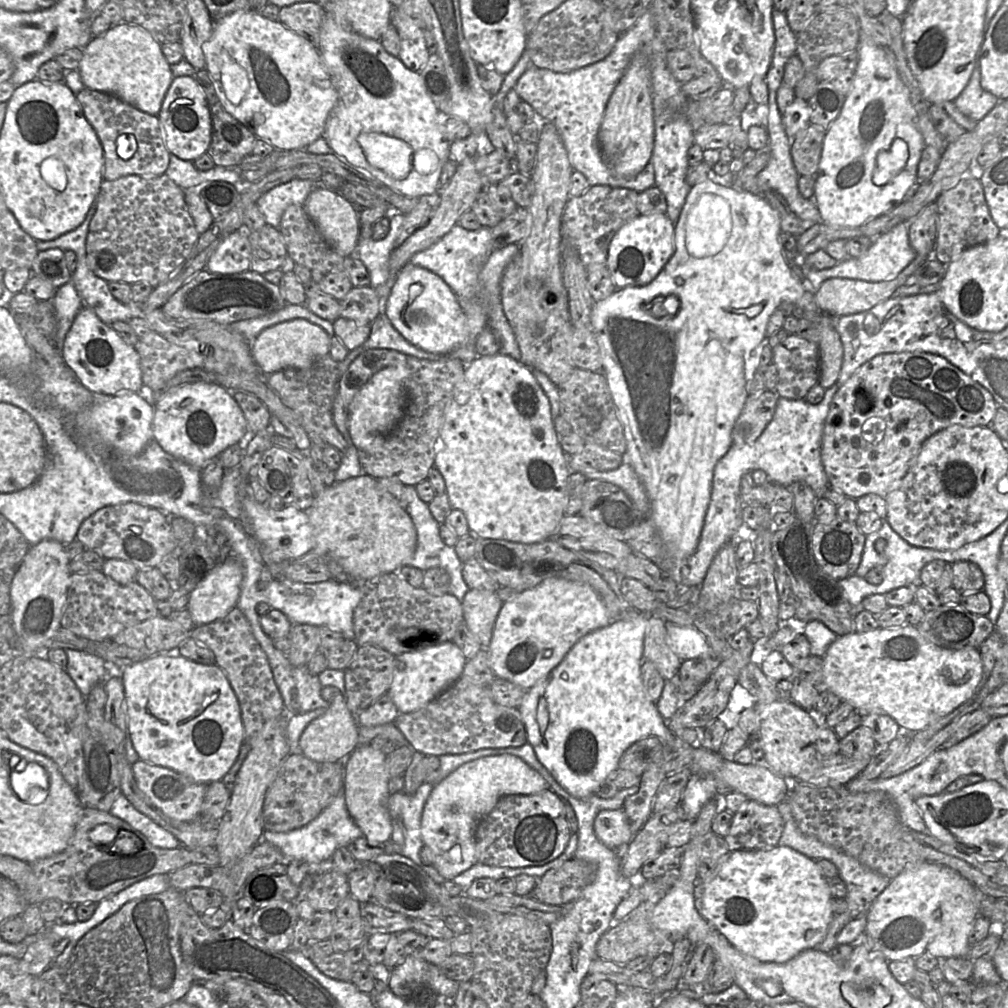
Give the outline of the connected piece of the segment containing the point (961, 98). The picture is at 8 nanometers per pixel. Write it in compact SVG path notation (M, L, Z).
M976 65L966 87L954 100L959 111L976 122L986 116L1000 101L995 95L982 88L980 77L980 69Z

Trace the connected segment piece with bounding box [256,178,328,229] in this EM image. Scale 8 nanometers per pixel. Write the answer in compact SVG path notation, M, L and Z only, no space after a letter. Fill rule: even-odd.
M293 178L287 183L278 185L256 202L267 224L278 229L285 209L292 204L303 206L308 195L317 188L328 188L320 181Z

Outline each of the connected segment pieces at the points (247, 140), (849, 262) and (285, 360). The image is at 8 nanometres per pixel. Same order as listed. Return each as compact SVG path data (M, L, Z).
M206 69L198 70L195 80L205 95L212 120L212 139L206 154L216 166L235 168L244 157L251 155L257 138L225 111Z
M911 218L910 220L901 222L885 234L876 237L868 251L861 257L850 257L846 260L838 262L837 265L831 268L822 270L807 267L803 263L802 268L806 278L813 285L815 291L820 288L825 280L830 278L850 278L870 282L894 280L916 257L916 252L910 245L908 236L908 227L910 228L914 219L915 218Z
M306 319L288 320L263 330L251 341L251 355L265 374L286 369L310 367L316 359L329 354L330 336L320 326Z

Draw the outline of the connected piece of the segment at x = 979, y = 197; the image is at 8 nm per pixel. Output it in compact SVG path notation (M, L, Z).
M968 170L952 188L944 191L936 200L938 206L938 235L935 257L944 265L957 259L963 251L975 245L985 244L999 237L1000 230L994 222L981 181L969 175Z

